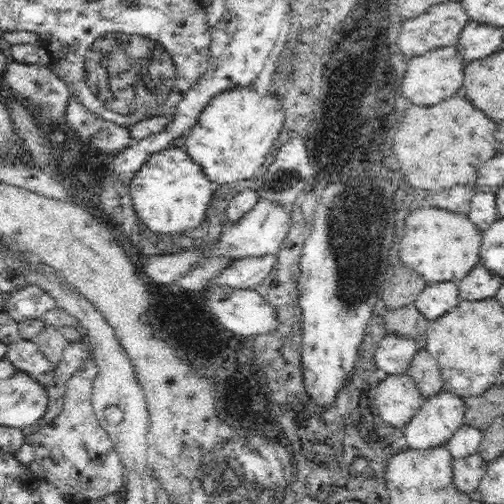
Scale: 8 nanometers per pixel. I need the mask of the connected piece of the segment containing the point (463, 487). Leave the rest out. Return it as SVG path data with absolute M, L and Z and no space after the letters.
M476 452L463 459L453 459L453 483L460 494L478 491L487 463Z

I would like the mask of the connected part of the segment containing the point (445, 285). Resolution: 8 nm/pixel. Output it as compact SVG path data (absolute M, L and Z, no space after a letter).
M443 282L427 284L417 296L414 304L428 321L439 319L460 302L457 283Z

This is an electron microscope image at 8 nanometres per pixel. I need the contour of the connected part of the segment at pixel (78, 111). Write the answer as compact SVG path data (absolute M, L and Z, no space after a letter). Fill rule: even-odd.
M74 93L68 102L66 113L67 123L77 131L81 140L92 142L98 150L115 156L132 142L128 126L123 127L94 115Z

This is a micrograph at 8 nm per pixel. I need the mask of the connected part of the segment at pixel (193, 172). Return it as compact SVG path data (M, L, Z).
M171 146L150 154L140 166L140 170L133 175L129 187L135 211L152 230L160 234L176 232L180 235L184 231L194 229L203 220L207 205L216 189L216 185L204 174L203 166L194 161L194 157L188 153L188 150Z

